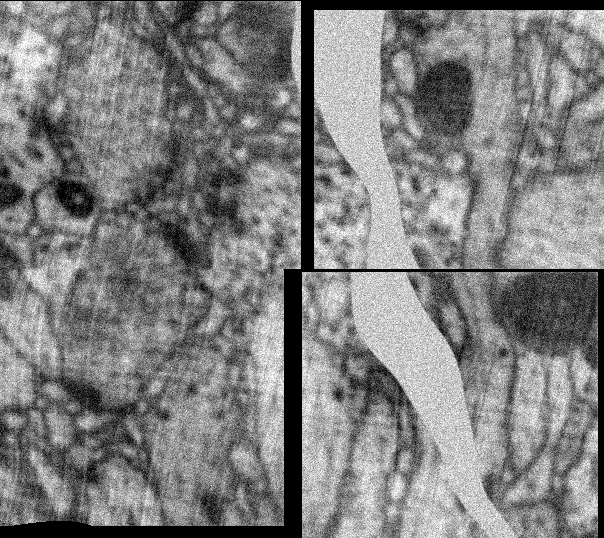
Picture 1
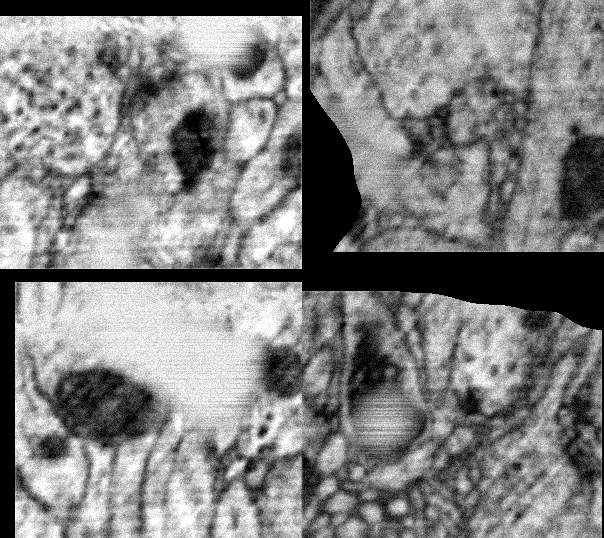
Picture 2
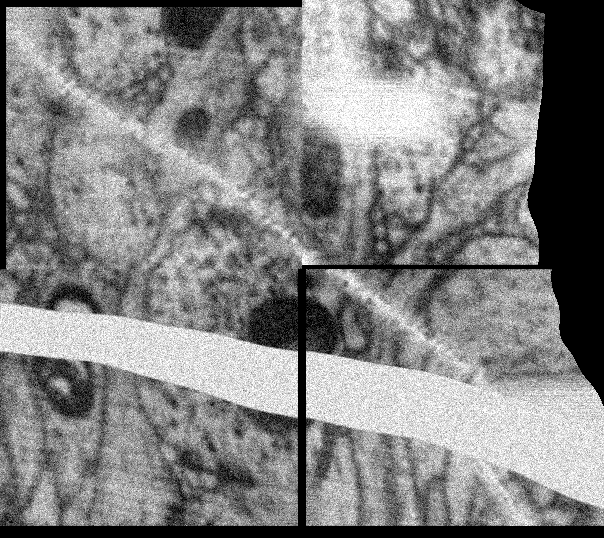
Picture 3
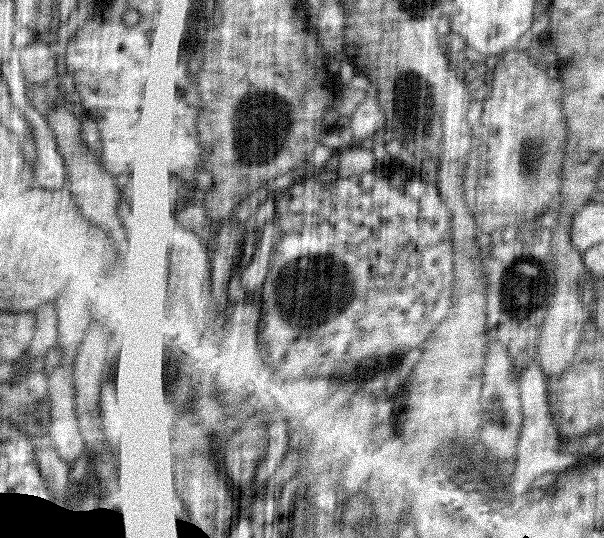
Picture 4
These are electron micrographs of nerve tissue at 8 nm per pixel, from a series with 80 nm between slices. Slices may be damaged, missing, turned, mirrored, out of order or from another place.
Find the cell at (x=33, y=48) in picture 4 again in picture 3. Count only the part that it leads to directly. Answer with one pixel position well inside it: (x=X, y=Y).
(x=513, y=117)

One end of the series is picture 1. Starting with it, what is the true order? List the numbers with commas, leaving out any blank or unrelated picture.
1, 2, 3, 4

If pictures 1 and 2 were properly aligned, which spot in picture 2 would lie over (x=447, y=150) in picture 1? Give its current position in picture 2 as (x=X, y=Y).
(x=578, y=225)

